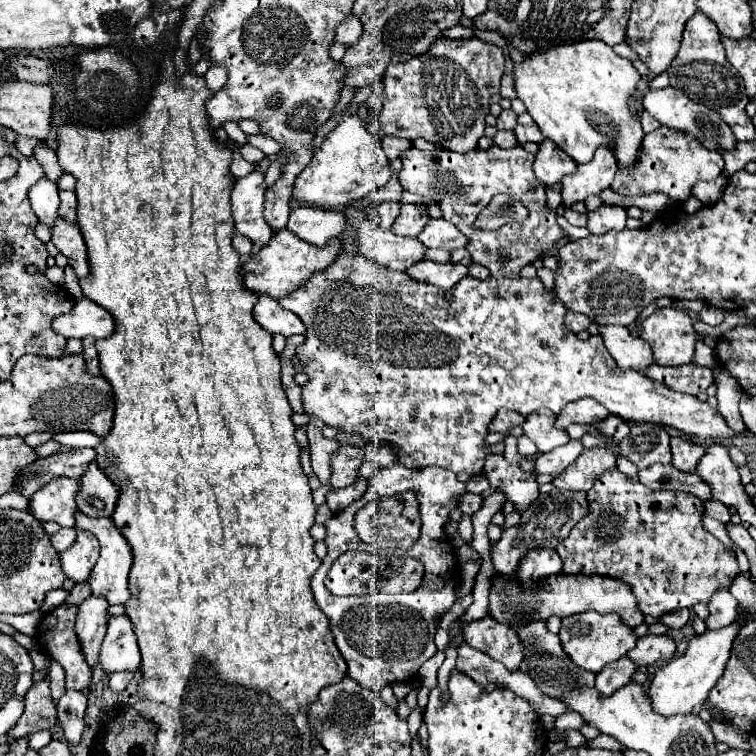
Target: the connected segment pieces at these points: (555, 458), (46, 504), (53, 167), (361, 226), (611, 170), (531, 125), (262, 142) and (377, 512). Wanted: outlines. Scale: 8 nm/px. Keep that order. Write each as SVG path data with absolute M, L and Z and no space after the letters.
M570 440L564 446L554 448L548 454L540 454L534 460L534 472L536 474L550 474L550 476L558 476L560 472L566 470L566 466L572 464L572 460L578 458L578 454L582 452L582 442L580 440Z
M52 480L46 488L40 488L28 506L38 522L58 522L60 526L74 526L74 496L78 492L78 480Z
M46 144L36 146L36 148L34 148L34 158L42 164L46 176L48 176L52 182L56 182L56 180L64 174L62 168L58 168L58 160L56 160L54 150L52 150L50 146L46 146Z
M352 206L344 210L346 226L354 228L354 244L358 252L392 270L408 270L418 260L424 260L424 246L416 238L394 236L390 230L372 226L370 218Z
M600 146L594 160L580 164L578 172L562 178L562 204L572 206L574 202L584 202L590 194L600 194L610 186L618 170L618 160L614 150Z
M526 112L518 116L518 126L514 128L514 132L516 132L520 144L524 144L524 142L536 142L536 144L540 144L544 140L542 130L536 126L536 122Z
M262 134L249 135L247 142L252 146L262 150L266 156L278 154L282 149L278 142Z
M414 490L396 494L396 496L378 498L366 504L364 508L360 508L354 518L354 528L364 542L374 542L386 548L404 548L404 550L412 548L420 538L420 526L422 526L422 520L418 514L418 500Z

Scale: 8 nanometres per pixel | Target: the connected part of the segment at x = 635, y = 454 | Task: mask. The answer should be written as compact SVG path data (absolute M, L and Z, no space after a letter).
M630 424L630 434L620 442L620 452L634 462L638 470L672 462L670 436L656 424Z

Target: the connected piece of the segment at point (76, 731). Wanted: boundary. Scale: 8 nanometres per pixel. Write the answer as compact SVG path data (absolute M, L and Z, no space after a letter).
M66 690L66 694L58 702L58 722L70 746L78 746L82 738L84 710L86 710L86 696L78 690Z

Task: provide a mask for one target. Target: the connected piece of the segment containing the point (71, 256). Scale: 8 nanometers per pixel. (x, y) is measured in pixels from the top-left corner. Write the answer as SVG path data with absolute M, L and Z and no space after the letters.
M58 218L58 220L54 220L50 232L52 232L50 242L58 248L60 254L64 254L68 258L68 264L74 268L76 276L78 278L86 276L86 272L88 272L86 244L82 240L78 224L76 222L68 222L64 218Z

